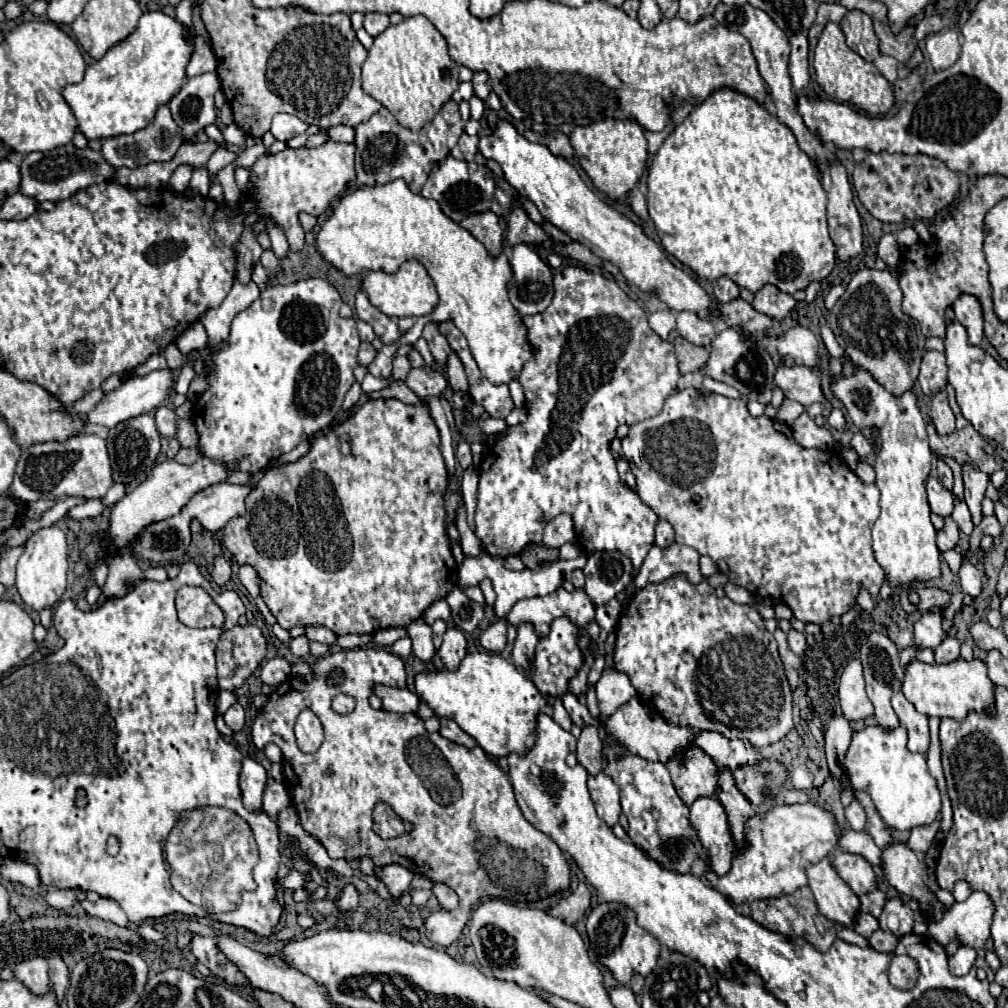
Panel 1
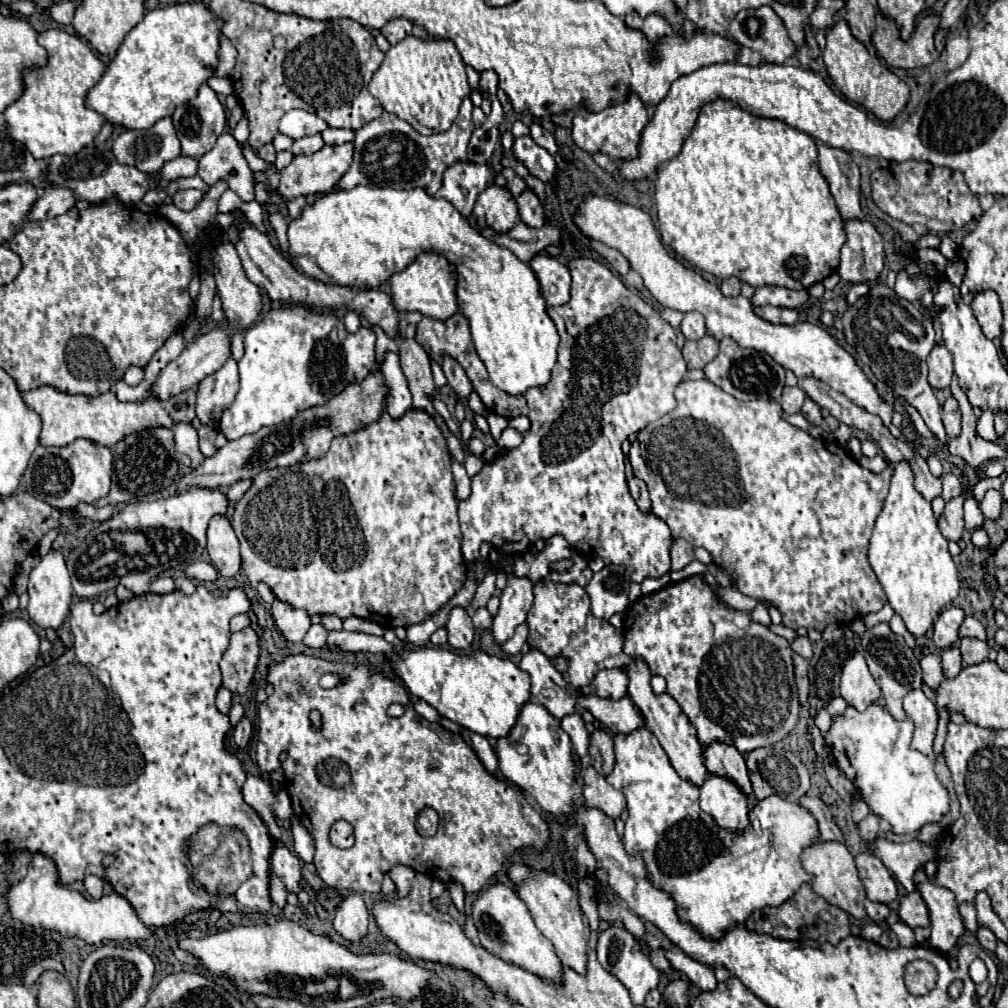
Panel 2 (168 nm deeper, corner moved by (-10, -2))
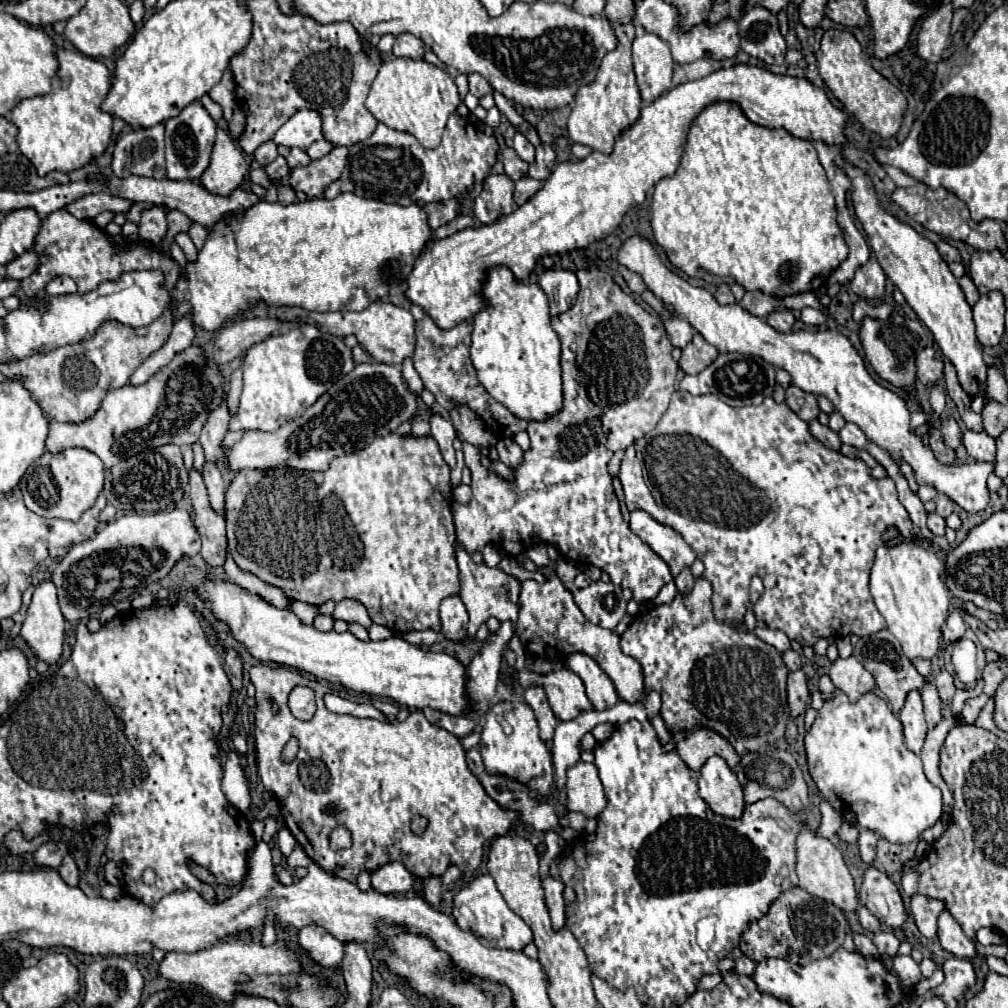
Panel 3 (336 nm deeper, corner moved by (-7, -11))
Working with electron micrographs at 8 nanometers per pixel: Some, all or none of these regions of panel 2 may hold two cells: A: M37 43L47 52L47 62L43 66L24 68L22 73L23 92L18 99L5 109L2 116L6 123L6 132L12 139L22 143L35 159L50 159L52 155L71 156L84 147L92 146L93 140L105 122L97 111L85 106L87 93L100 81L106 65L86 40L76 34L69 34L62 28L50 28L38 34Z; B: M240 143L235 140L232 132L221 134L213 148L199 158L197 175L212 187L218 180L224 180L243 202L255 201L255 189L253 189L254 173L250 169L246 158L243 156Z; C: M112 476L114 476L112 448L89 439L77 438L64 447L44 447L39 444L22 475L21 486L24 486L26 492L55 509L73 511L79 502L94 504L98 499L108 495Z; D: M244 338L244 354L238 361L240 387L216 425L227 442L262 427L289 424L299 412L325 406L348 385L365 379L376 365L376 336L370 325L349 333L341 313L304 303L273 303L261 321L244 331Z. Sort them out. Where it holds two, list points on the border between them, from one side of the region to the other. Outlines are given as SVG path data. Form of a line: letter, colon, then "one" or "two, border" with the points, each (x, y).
A: one
B: one
C: one
D: one

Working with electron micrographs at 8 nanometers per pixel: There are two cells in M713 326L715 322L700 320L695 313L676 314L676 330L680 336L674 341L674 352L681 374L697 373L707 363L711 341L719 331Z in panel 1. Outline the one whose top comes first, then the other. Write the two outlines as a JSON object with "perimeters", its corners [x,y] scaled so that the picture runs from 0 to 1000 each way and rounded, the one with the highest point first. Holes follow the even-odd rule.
{"perimeters":[[[[673,310],[671,312],[671,327],[675,334],[682,336],[687,342],[704,345],[705,338],[713,328],[709,319],[694,317],[689,311]]],[[[672,334],[669,338],[669,349],[673,357],[673,366],[676,371],[688,371],[695,367],[704,353],[700,344],[687,342],[679,336]]]]}

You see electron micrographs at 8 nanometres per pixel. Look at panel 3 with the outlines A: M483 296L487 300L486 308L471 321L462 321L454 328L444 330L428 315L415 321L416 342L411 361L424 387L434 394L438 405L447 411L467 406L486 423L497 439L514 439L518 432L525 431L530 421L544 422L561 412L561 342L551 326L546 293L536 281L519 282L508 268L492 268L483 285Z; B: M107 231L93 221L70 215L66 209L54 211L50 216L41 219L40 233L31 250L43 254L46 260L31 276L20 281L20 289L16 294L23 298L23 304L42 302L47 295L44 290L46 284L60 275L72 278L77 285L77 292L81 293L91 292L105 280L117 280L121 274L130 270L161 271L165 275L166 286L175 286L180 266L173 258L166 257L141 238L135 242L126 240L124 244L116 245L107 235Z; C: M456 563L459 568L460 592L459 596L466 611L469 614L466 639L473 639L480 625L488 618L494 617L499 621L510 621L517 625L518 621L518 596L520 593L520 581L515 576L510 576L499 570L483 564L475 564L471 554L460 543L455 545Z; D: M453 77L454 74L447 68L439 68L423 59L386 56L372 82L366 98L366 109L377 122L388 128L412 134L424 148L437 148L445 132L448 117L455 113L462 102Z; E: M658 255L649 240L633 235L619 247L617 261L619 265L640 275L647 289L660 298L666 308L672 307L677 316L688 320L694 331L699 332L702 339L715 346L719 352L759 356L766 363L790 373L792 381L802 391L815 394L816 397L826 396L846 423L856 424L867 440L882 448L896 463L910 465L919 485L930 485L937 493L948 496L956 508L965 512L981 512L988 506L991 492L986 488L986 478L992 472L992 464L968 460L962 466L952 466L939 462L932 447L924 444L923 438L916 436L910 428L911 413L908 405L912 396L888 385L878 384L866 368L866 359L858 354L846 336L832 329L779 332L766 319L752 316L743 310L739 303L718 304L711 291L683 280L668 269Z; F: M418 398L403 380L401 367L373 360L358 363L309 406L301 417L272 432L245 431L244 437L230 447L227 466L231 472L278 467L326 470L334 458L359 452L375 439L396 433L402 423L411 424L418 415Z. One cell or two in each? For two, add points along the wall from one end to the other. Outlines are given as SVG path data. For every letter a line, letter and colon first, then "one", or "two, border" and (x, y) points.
A: two, border (472, 320), (469, 355), (477, 380), (511, 413), (528, 422)
B: one
C: one
D: one
E: one
F: one

